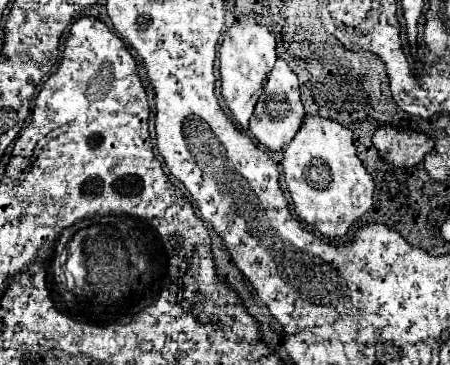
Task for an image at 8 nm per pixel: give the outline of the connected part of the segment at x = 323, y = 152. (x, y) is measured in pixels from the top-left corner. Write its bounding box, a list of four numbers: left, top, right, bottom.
[283,116,373,238]

